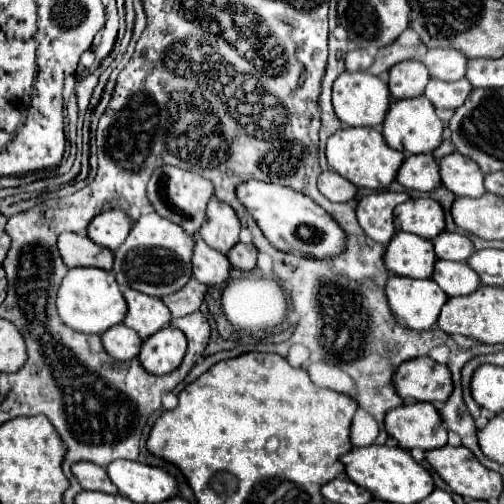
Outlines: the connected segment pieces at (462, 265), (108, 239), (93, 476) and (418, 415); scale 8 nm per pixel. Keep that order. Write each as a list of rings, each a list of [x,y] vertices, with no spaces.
[[[438,260],[432,280],[438,282],[438,286],[448,296],[468,296],[478,290],[480,278],[478,274],[466,266],[466,262],[450,262],[450,260]]]
[[[108,210],[98,214],[88,226],[88,238],[96,244],[116,250],[132,230],[132,220],[122,210]]]
[[[76,462],[72,466],[74,476],[78,478],[78,482],[82,484],[84,490],[98,490],[98,492],[110,492],[110,494],[118,494],[116,486],[112,486],[106,470],[102,466],[96,466],[92,462]]]
[[[414,402],[386,414],[386,432],[398,440],[400,448],[432,450],[448,442],[448,430],[430,402]]]

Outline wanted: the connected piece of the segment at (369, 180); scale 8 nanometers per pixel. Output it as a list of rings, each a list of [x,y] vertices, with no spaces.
[[[346,128],[338,130],[328,138],[326,144],[326,158],[334,172],[356,184],[358,188],[372,188],[382,190],[388,188],[390,182],[396,178],[400,164],[404,162],[404,154],[390,148],[382,134],[376,128]]]

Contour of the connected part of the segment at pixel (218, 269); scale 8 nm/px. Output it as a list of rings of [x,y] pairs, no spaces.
[[[202,238],[196,240],[192,264],[194,264],[194,278],[206,286],[216,286],[226,282],[232,268],[228,258],[218,250],[212,250],[206,242],[202,242]]]

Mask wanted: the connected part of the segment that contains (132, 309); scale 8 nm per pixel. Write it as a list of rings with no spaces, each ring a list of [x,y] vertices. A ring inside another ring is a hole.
[[[132,288],[124,290],[124,298],[128,302],[128,314],[124,318],[124,324],[136,330],[142,340],[170,324],[172,314],[160,298],[140,294]]]

